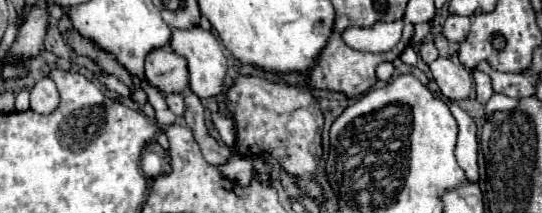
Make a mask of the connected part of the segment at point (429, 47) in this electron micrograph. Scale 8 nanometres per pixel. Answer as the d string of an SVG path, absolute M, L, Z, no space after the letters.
M424 41L424 43L420 43L420 57L424 59L424 63L430 63L430 61L434 61L436 57L438 57L438 51L436 51L436 47L434 47L434 43L432 41Z

